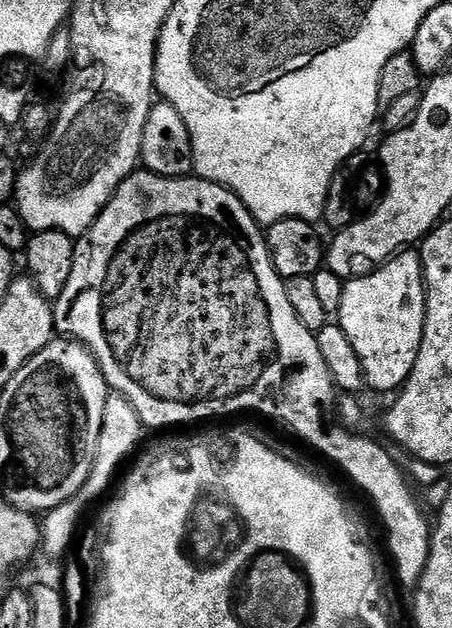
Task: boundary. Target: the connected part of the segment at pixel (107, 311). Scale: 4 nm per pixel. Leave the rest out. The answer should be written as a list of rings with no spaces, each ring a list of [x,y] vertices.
[[[138,170],[130,174],[126,180],[117,188],[117,192],[109,199],[105,209],[97,215],[97,221],[84,234],[76,237],[73,246],[73,265],[71,266],[71,278],[67,278],[67,286],[63,286],[63,294],[59,294],[52,301],[53,306],[53,327],[62,337],[70,340],[77,340],[80,344],[85,345],[95,359],[99,370],[103,374],[103,378],[109,384],[110,389],[116,395],[127,398],[127,402],[131,402],[131,406],[135,408],[135,414],[141,419],[142,425],[146,429],[149,428],[177,428],[180,424],[193,424],[196,420],[209,420],[212,416],[233,416],[236,412],[253,412],[257,411],[261,416],[270,416],[273,420],[282,420],[287,427],[293,428],[293,432],[297,436],[302,436],[309,444],[314,444],[314,449],[321,453],[329,444],[325,442],[329,436],[339,442],[341,446],[363,454],[365,458],[371,458],[373,450],[378,443],[374,437],[356,436],[356,431],[350,430],[348,427],[342,426],[335,419],[335,405],[339,400],[339,392],[335,387],[331,374],[327,370],[327,364],[323,362],[323,356],[319,354],[319,346],[317,345],[317,337],[314,333],[307,330],[307,326],[303,326],[303,322],[299,322],[299,318],[295,314],[295,310],[291,310],[291,302],[287,302],[287,290],[285,289],[285,280],[275,270],[275,266],[269,257],[269,245],[267,243],[266,233],[263,231],[262,225],[253,219],[253,215],[243,206],[243,202],[229,189],[224,188],[221,184],[212,184],[210,180],[202,180],[196,175],[187,176],[160,176],[148,170]]]

